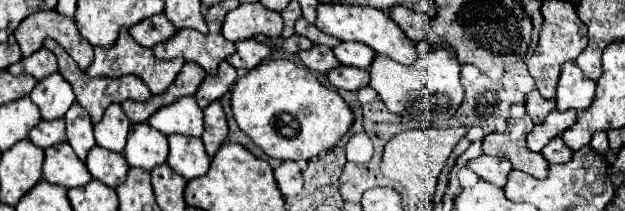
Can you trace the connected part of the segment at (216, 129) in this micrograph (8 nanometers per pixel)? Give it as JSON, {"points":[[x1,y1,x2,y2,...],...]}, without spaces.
{"points":[[215,100,205,108,205,132,201,136,207,154,213,158,215,152,219,150,219,146,225,142,229,134,227,128,227,120,225,120,225,112,221,108,221,102]]}

